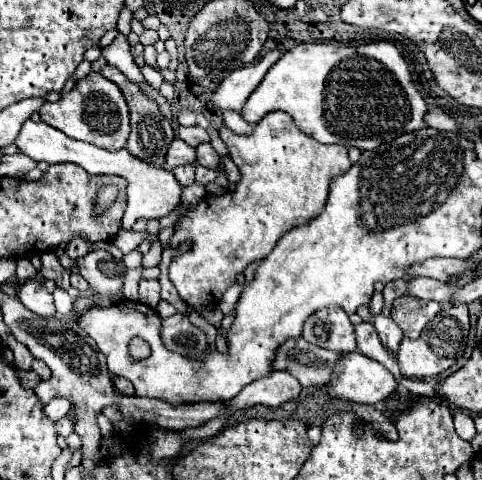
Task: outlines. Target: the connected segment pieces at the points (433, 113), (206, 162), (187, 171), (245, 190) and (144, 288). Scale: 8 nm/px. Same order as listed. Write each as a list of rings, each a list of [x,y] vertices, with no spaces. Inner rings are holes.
[[[432,108],[426,116],[426,124],[430,128],[436,128],[436,130],[450,130],[450,132],[458,132],[458,122],[454,116],[446,114],[442,108]]]
[[[200,144],[200,146],[196,146],[196,162],[200,166],[206,166],[206,168],[216,170],[218,164],[220,164],[220,156],[212,148],[212,144]]]
[[[194,164],[178,166],[178,168],[174,168],[172,172],[174,172],[174,176],[178,178],[178,182],[180,182],[182,186],[188,186],[188,184],[194,182]]]
[[[270,112],[248,136],[222,126],[220,138],[240,170],[236,190],[232,194],[206,196],[198,204],[186,206],[170,238],[170,248],[180,246],[188,238],[194,242],[194,248],[182,256],[174,256],[168,268],[180,298],[194,308],[204,308],[214,300],[218,302],[250,262],[272,252],[284,232],[316,218],[324,210],[330,180],[352,166],[348,150],[342,144],[320,144],[300,132],[286,112]]]
[[[140,280],[139,300],[142,304],[148,304],[154,308],[160,302],[160,282],[158,280]]]

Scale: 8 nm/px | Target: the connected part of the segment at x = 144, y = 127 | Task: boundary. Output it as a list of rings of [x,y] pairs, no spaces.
[[[104,66],[104,68],[100,70],[100,74],[102,74],[104,78],[108,78],[108,80],[112,80],[112,82],[122,90],[122,94],[124,94],[124,98],[126,98],[126,102],[128,102],[132,132],[130,132],[130,138],[128,138],[126,148],[128,148],[134,156],[138,156],[138,158],[142,158],[142,160],[146,160],[146,162],[150,162],[150,164],[164,166],[164,156],[166,156],[168,144],[170,144],[172,138],[174,138],[174,130],[172,130],[170,120],[162,116],[160,108],[158,108],[158,102],[156,102],[154,98],[146,96],[140,86],[136,86],[134,82],[130,82],[130,80],[128,80],[118,68],[114,68],[114,66]]]

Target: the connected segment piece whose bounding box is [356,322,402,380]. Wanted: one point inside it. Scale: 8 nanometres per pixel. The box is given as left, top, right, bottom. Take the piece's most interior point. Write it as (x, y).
(369, 344)

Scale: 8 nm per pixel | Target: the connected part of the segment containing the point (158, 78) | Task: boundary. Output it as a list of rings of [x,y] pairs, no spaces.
[[[142,66],[142,74],[144,74],[144,78],[150,82],[150,86],[152,88],[160,88],[160,84],[162,84],[162,74],[154,68],[154,66]]]

